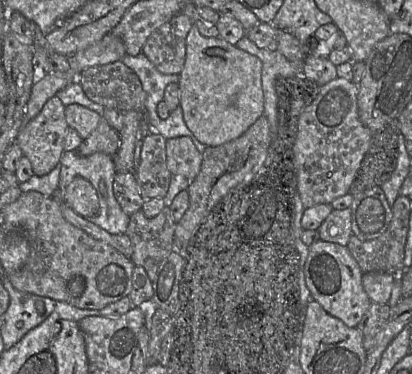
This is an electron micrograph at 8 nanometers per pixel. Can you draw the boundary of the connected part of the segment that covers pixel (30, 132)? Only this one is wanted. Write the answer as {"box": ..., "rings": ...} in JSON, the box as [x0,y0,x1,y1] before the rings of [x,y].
{"box":[16,95,68,176],"rings":[[[55,95],[51,97],[41,112],[30,122],[24,125],[16,138],[16,143],[32,165],[36,176],[44,176],[50,173],[60,162],[64,152],[64,140],[68,130],[65,119],[65,107],[62,101]]]}

